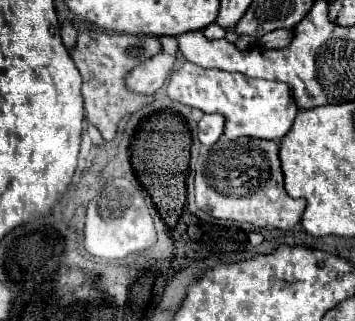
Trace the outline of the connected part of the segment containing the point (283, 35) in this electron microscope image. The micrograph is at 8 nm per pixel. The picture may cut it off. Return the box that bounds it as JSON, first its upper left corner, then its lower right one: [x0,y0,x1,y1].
[259,29,293,49]

